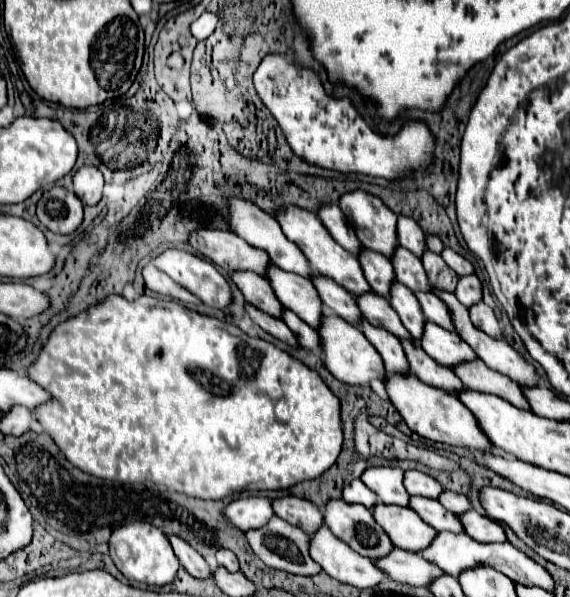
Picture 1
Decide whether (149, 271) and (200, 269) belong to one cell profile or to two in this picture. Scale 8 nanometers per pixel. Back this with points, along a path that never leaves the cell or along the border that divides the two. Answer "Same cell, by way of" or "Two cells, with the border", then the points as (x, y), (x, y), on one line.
Two cells, with the border (150, 260), (157, 269), (169, 275), (175, 283), (184, 287), (187, 291), (196, 295), (202, 303)

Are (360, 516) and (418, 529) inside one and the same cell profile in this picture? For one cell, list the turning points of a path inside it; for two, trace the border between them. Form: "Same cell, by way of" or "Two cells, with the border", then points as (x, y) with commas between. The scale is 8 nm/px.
Two cells, with the border (372, 509), (375, 521), (377, 521), (377, 523), (389, 534), (390, 540), (396, 545), (396, 548)

